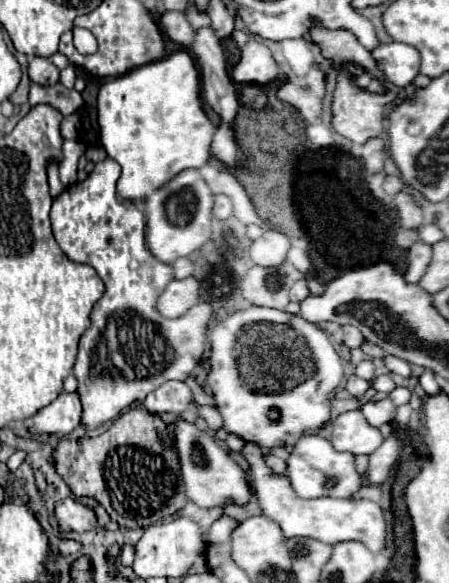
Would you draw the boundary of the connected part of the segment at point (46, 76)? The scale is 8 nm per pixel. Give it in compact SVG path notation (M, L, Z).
M35 57L29 63L29 77L39 85L55 85L59 81L59 69L45 57Z

